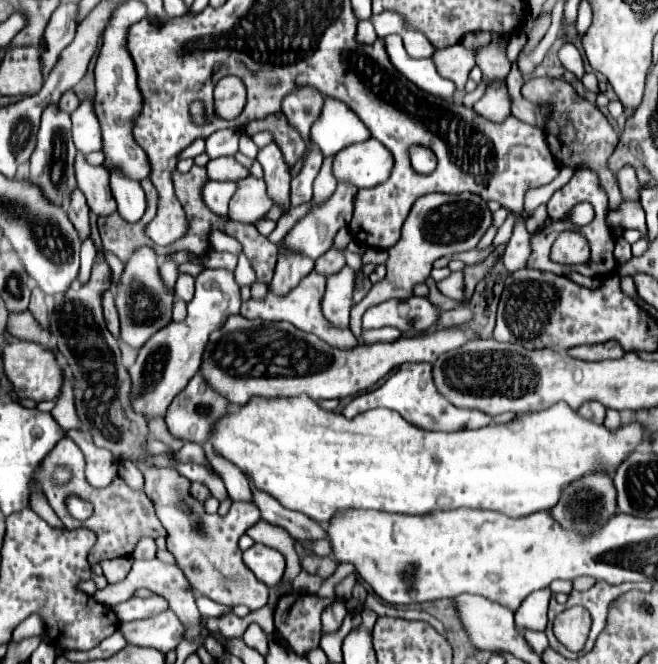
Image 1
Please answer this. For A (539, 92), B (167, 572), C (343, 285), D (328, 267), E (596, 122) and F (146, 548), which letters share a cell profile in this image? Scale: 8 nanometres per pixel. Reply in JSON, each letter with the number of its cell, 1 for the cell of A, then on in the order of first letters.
{"A":1,"B":2,"C":3,"D":4,"E":1,"F":5}

